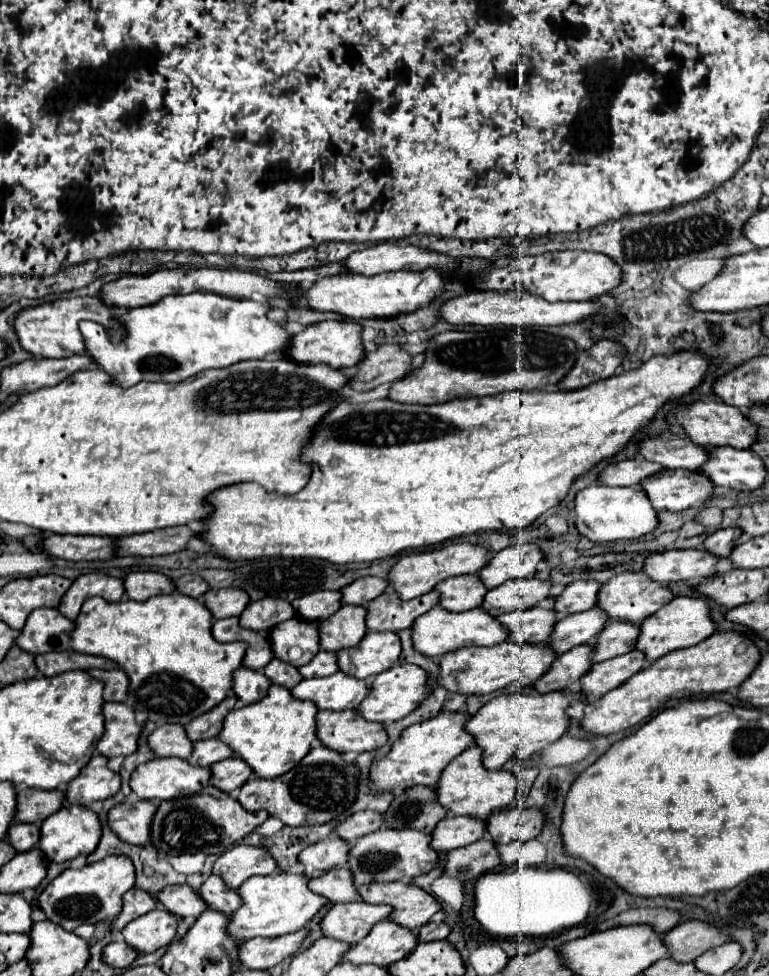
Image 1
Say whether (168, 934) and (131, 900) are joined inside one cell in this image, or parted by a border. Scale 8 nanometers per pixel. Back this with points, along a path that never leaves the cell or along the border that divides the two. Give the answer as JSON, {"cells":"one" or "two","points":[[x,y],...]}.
{"cells":"two","points":[[119,934],[130,921],[141,917],[144,913],[148,913],[148,911],[153,911],[159,906]]}

